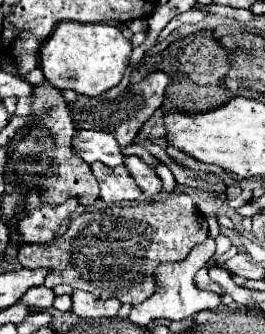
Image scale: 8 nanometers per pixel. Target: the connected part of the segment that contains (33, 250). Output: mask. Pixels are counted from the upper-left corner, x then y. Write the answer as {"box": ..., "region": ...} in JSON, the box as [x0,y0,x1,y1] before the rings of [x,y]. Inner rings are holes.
{"box":[19,190,208,304],"region":[[[175,190],[155,202],[83,212],[71,218],[67,232],[53,244],[23,244],[19,262],[25,268],[49,270],[45,278],[47,288],[69,284],[95,298],[119,298],[123,304],[139,304],[155,290],[155,266],[184,260],[208,235],[207,220],[201,216],[191,196]]]}

